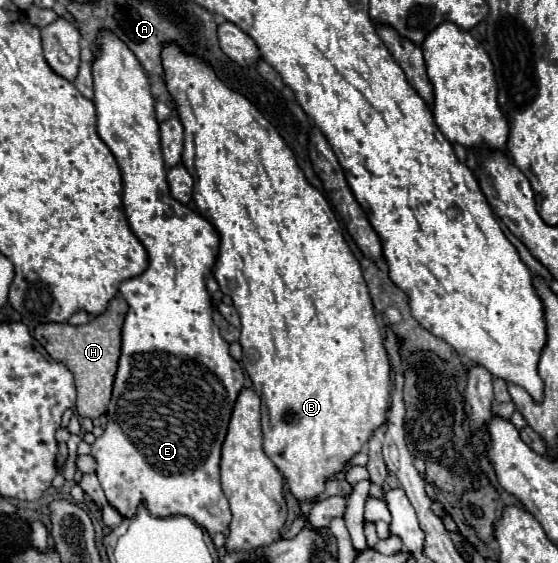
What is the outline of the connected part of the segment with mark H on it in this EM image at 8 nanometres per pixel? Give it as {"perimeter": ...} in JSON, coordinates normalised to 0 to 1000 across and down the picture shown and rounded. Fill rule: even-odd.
{"perimeter":[[[210,522],[192,551],[174,561],[170,568],[159,568],[149,579],[127,579],[120,572],[88,572],[70,575],[63,583],[63,604],[88,625],[88,632],[99,643],[116,647],[127,664],[134,668],[138,686],[138,732],[149,742],[177,742],[188,735],[195,707],[199,707],[199,686],[210,661],[210,636],[217,629],[217,579],[228,558],[228,536]]]}

